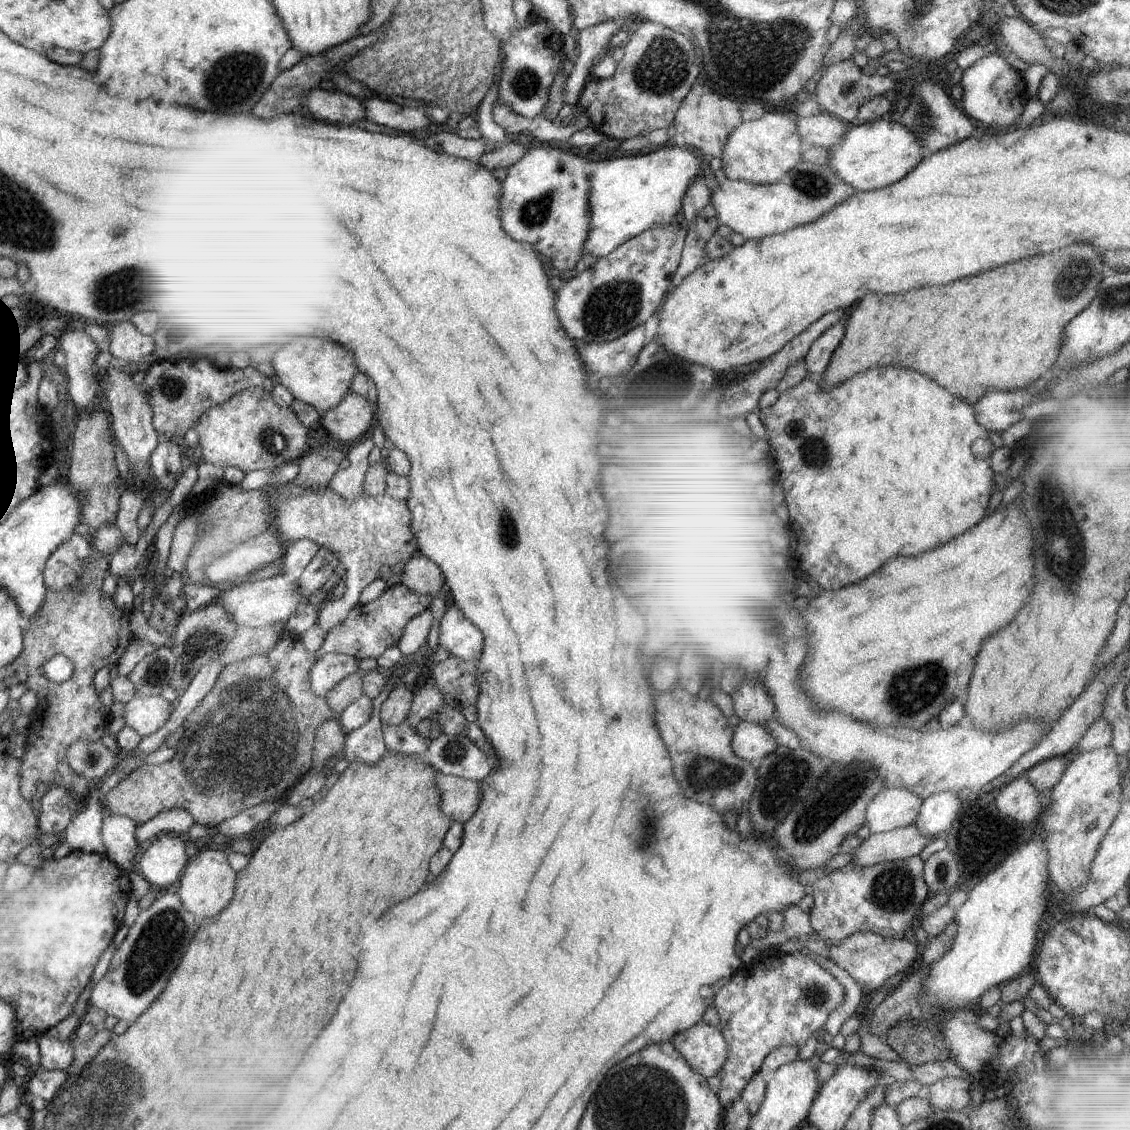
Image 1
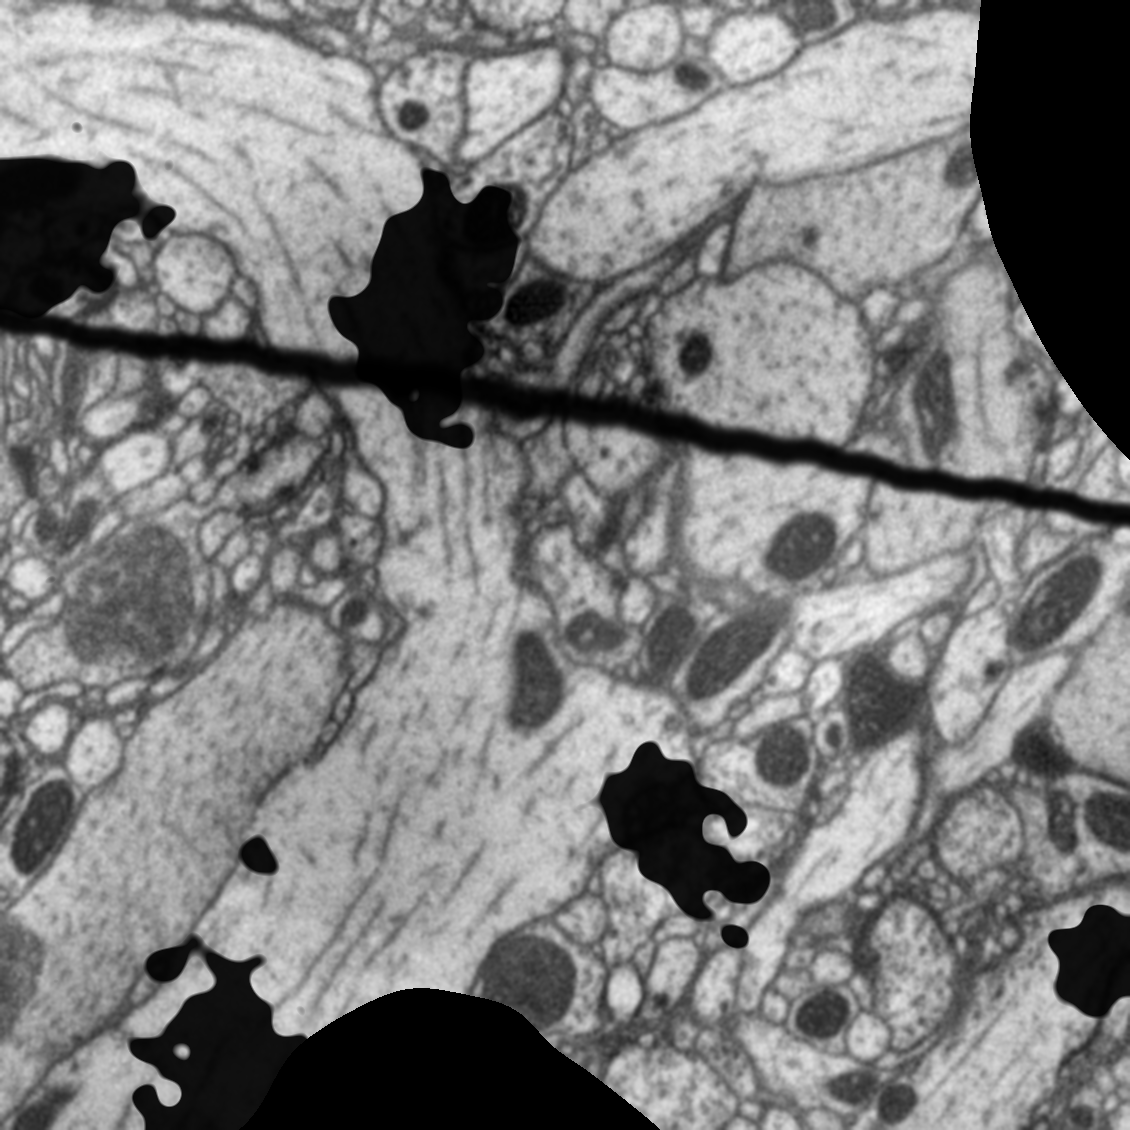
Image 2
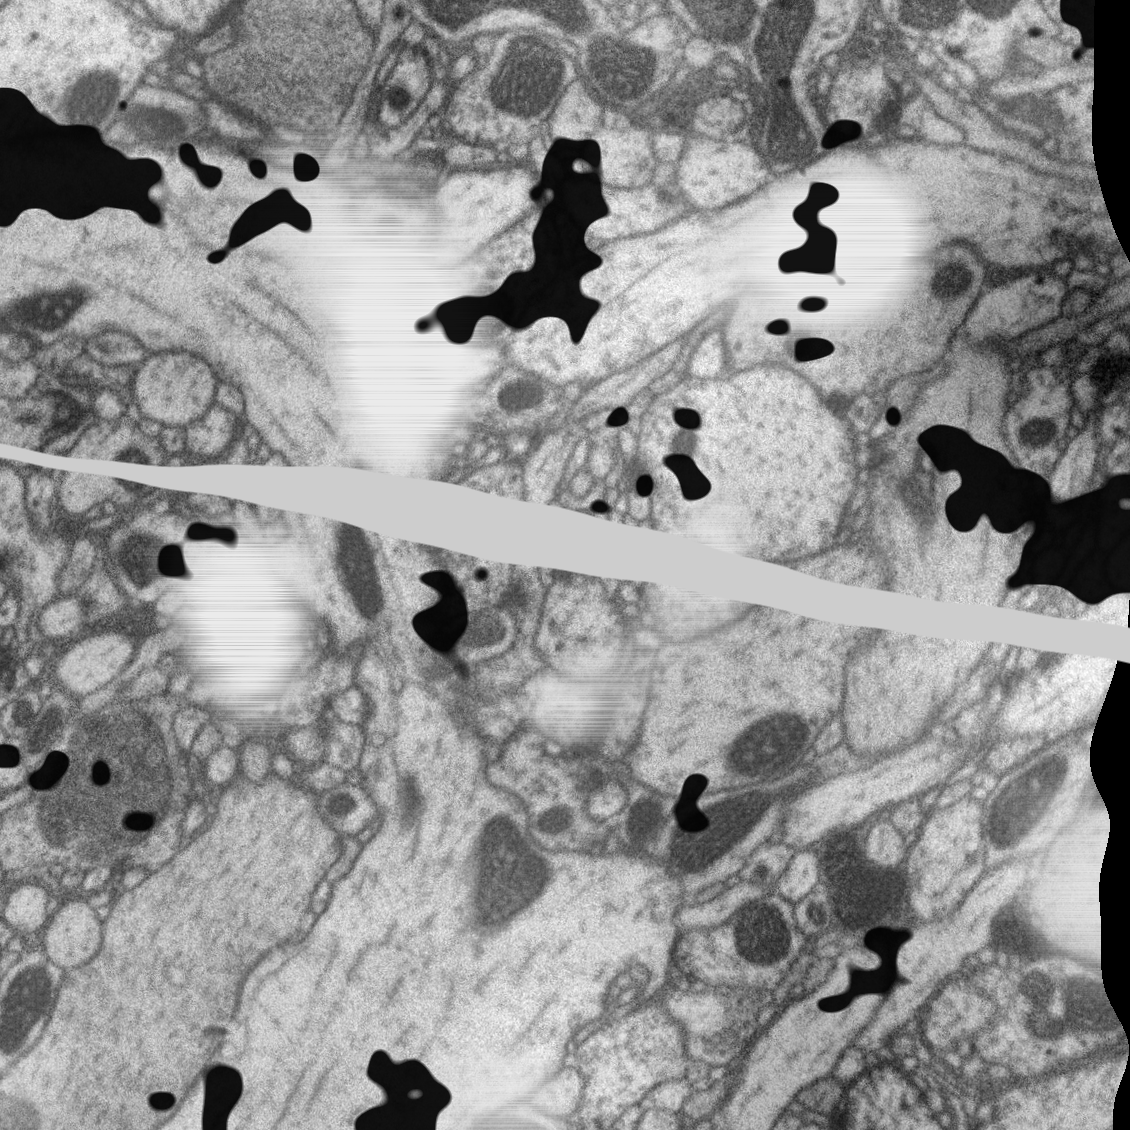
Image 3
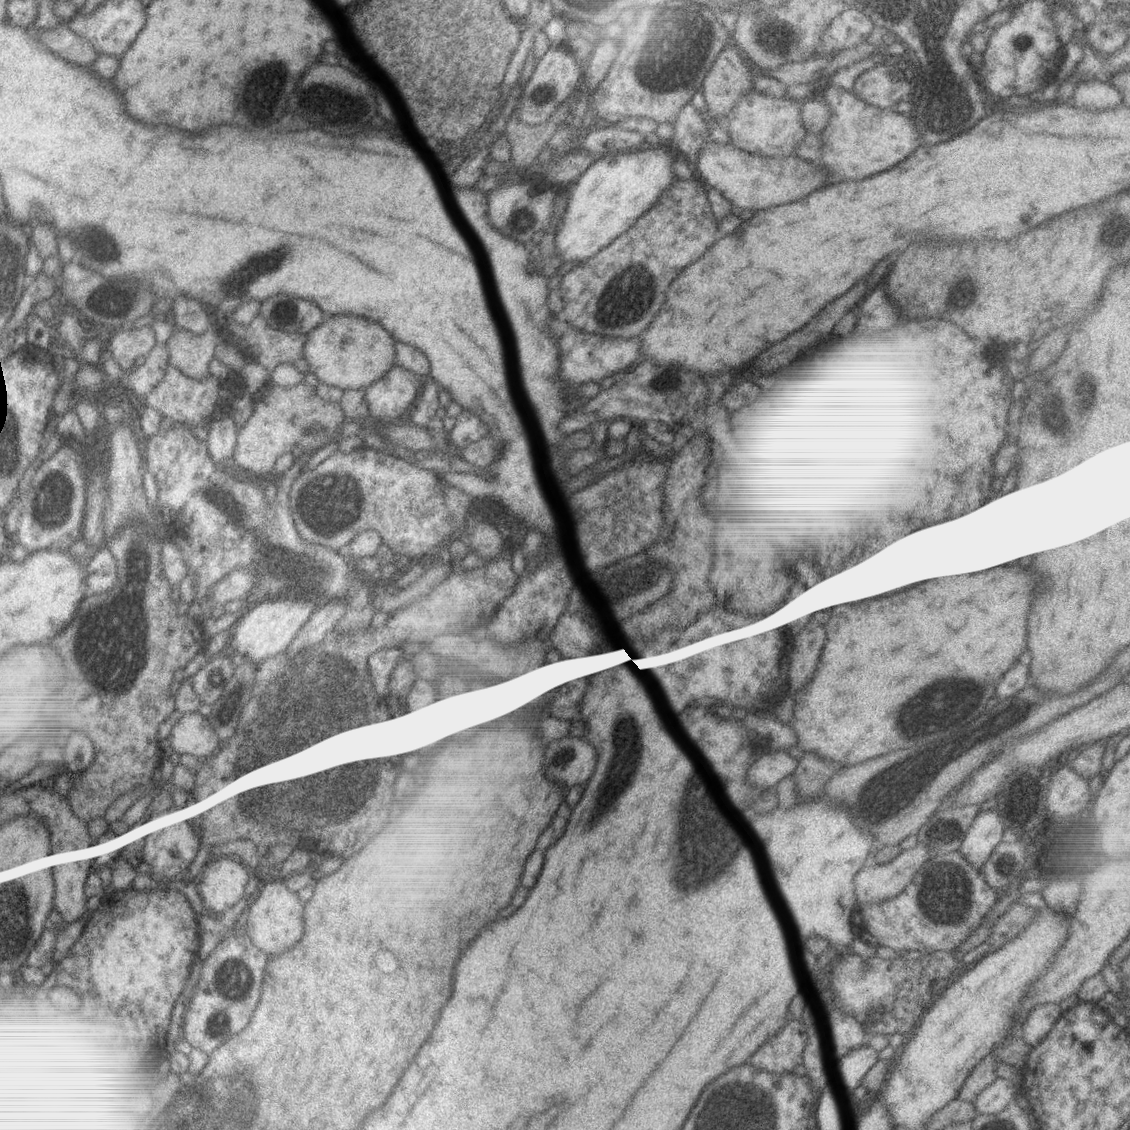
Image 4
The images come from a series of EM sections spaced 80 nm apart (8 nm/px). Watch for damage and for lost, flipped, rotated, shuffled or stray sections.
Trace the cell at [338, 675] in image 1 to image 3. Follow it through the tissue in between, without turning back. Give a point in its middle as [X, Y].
[190, 721]

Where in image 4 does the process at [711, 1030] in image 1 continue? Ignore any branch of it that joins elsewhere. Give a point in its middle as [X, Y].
[783, 1054]

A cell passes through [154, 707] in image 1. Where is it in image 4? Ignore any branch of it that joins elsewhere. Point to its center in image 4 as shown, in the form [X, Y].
[193, 735]

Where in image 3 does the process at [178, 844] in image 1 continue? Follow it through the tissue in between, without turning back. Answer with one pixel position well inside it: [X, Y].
[26, 911]

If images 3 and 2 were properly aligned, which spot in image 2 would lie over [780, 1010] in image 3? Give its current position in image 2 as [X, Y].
[795, 836]

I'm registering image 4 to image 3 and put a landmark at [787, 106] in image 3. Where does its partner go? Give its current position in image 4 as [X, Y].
[948, 72]

